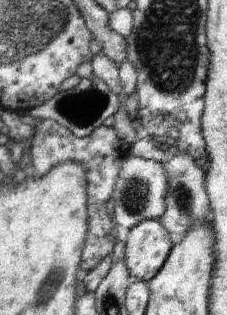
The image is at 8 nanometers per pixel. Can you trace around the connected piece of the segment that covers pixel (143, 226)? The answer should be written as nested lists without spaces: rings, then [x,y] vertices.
[[[151,219],[139,223],[129,232],[128,239],[121,247],[120,253],[126,258],[128,263],[128,271],[130,271],[133,279],[144,280],[149,282],[160,273],[162,267],[167,262],[171,254],[175,238],[171,232],[164,227],[159,219]]]

